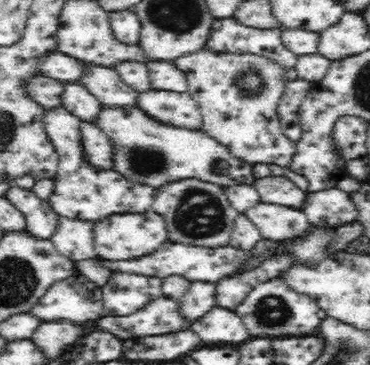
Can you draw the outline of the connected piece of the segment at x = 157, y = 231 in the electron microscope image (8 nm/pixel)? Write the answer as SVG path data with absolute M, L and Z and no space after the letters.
M155 211L115 214L95 221L95 253L100 260L131 261L153 255L170 241L166 221Z

